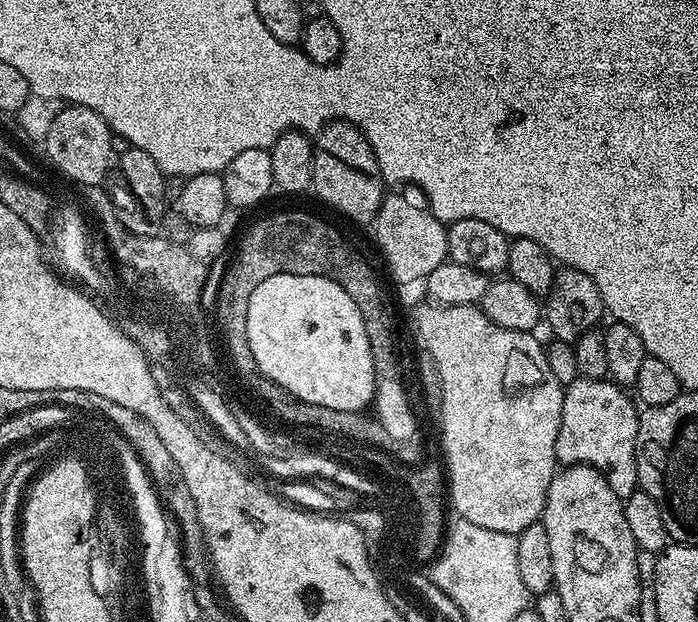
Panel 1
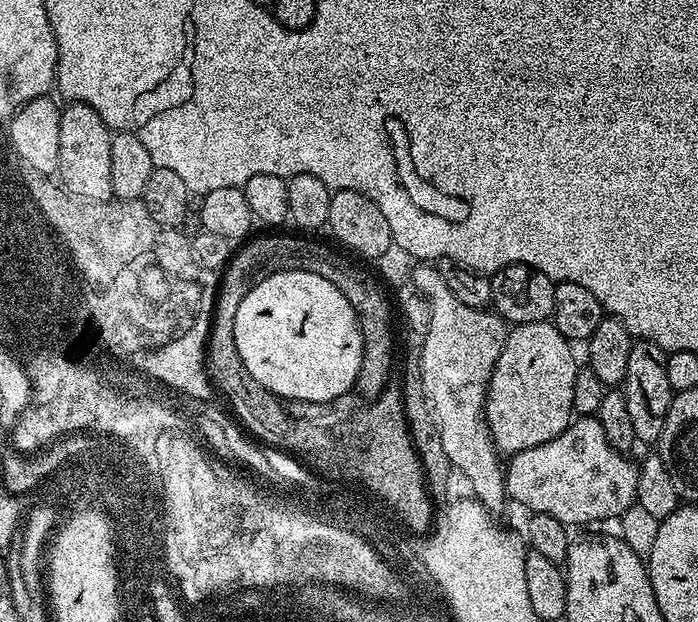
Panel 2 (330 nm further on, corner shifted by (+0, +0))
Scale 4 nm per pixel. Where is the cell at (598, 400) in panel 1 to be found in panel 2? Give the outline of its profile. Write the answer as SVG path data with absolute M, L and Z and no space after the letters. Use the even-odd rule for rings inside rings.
M582 416L573 419L567 430L558 434L550 442L542 446L534 446L530 450L522 450L511 457L504 472L504 486L509 497L512 496L528 508L529 513L541 512L550 514L550 518L558 518L566 526L572 524L592 524L595 520L612 520L620 518L625 511L636 503L638 490L638 468L627 460L623 451L616 449L606 438L606 433L596 416Z

